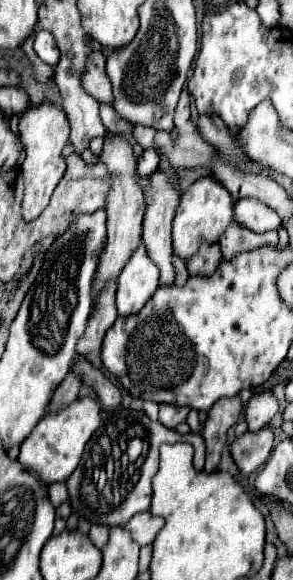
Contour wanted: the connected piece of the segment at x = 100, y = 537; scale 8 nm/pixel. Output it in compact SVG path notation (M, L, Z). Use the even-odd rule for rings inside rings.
M94 524L94 526L90 528L90 534L88 534L88 536L90 536L90 540L92 540L98 548L102 548L102 546L106 544L106 540L108 540L108 530L110 530L108 526L96 526L96 524Z

